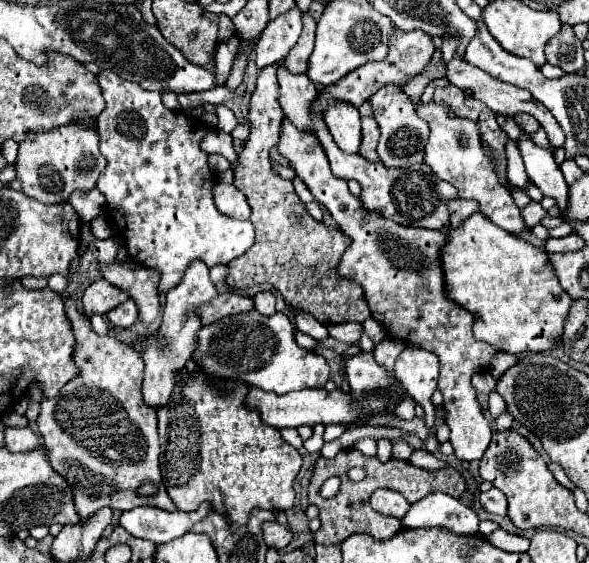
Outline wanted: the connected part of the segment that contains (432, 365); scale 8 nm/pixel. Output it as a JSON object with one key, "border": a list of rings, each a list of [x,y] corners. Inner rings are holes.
{"border":[[[404,348],[394,364],[394,376],[398,382],[402,382],[408,396],[412,396],[426,412],[424,422],[430,430],[430,436],[426,438],[426,450],[438,452],[440,442],[436,438],[434,428],[434,404],[430,400],[432,392],[436,390],[438,380],[438,356],[434,352],[422,350],[422,348]]]}

